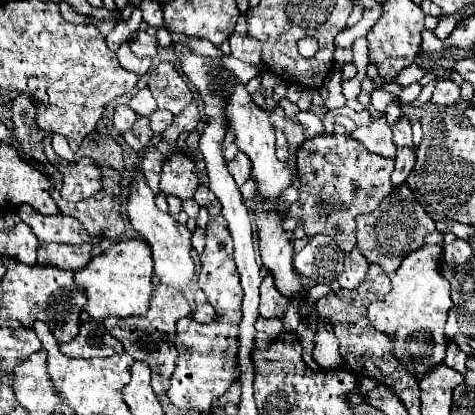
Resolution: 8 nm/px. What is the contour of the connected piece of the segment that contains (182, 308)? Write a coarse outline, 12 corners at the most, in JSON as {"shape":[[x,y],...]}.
{"shape":[[155,286],[139,317],[105,329],[151,367],[155,395],[175,371],[175,323],[191,313],[179,289]]}

